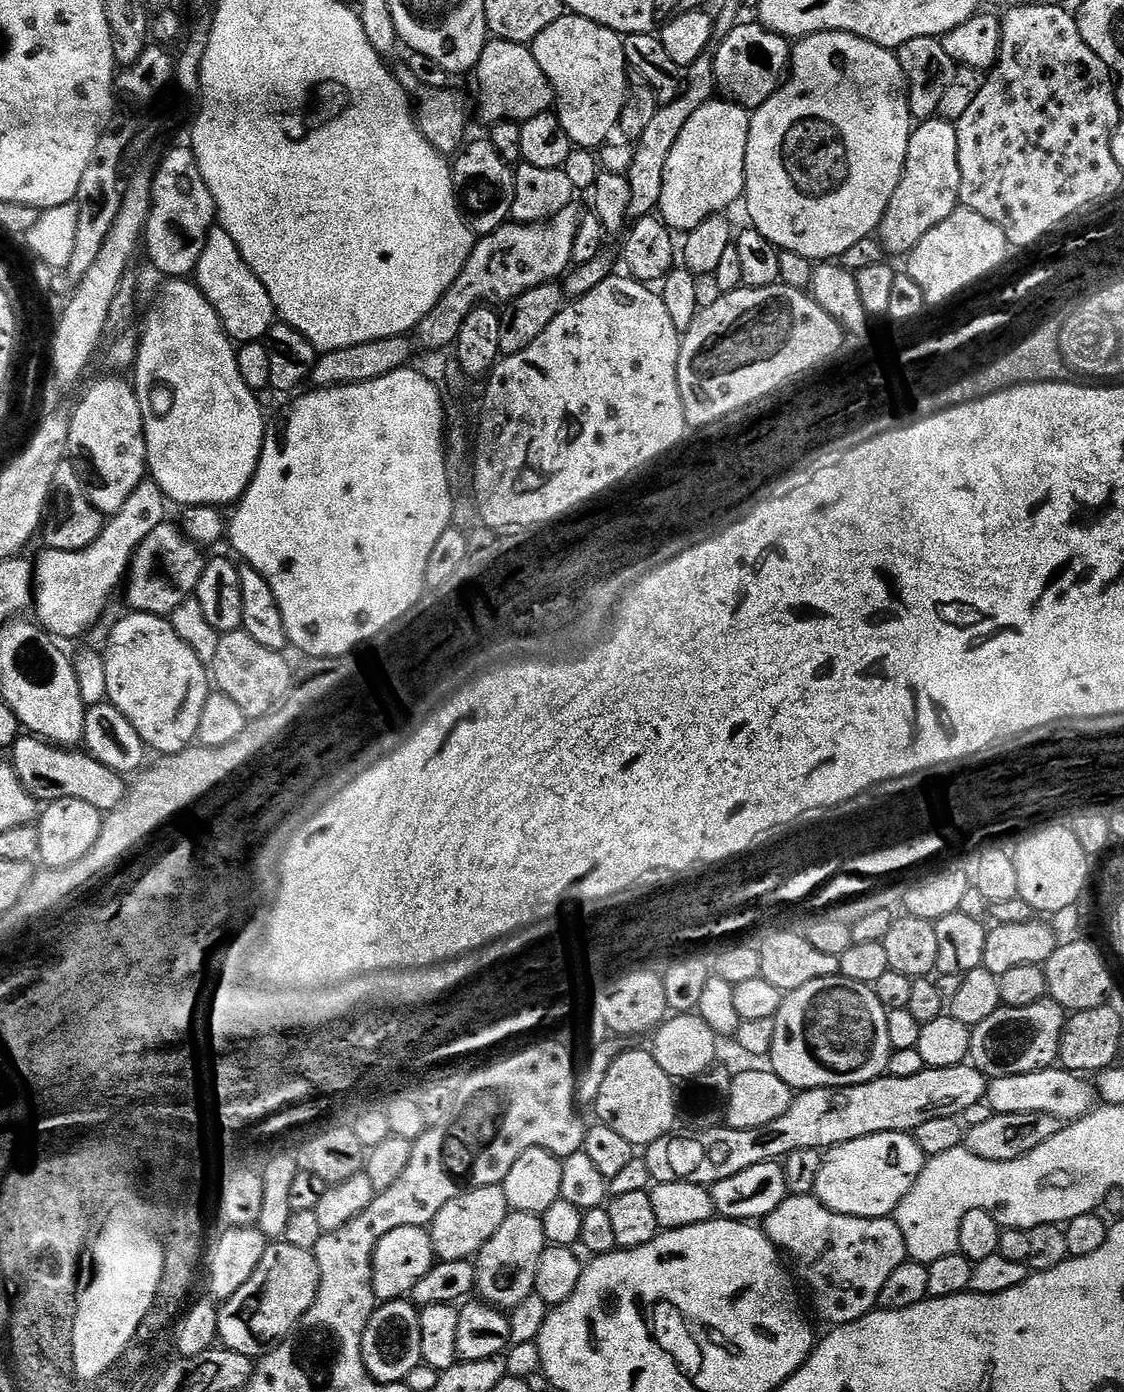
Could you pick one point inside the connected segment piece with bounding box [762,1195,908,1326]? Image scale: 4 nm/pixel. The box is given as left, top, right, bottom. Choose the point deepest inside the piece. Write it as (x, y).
(844, 1260)

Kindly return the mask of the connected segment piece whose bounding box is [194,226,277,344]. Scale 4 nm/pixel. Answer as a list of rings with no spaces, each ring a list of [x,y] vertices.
[[[214,226],[208,231],[206,246],[194,273],[194,283],[210,302],[233,341],[254,344],[263,341],[272,329],[277,315],[270,294],[266,294],[266,286],[262,286],[250,266],[246,266],[242,254],[238,254],[238,246],[234,246],[234,238],[226,234],[225,228]]]

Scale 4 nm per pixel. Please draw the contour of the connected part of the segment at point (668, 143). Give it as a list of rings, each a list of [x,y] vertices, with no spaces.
[[[705,52],[684,70],[676,97],[658,108],[645,124],[638,142],[635,141],[633,160],[627,173],[630,188],[630,200],[627,203],[629,219],[651,215],[657,209],[664,181],[666,158],[673,149],[682,126],[686,124],[694,110],[708,103],[715,93],[712,57],[711,53]]]

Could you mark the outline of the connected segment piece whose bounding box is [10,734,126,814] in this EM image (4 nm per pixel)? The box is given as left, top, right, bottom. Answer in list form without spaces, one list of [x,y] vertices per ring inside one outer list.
[[[24,734],[17,739],[10,749],[10,763],[22,786],[37,801],[61,800],[62,798],[82,798],[90,802],[101,814],[107,814],[117,808],[124,800],[126,784],[121,773],[111,772],[102,762],[89,756],[84,750],[57,748],[51,742],[45,742],[31,734]]]

